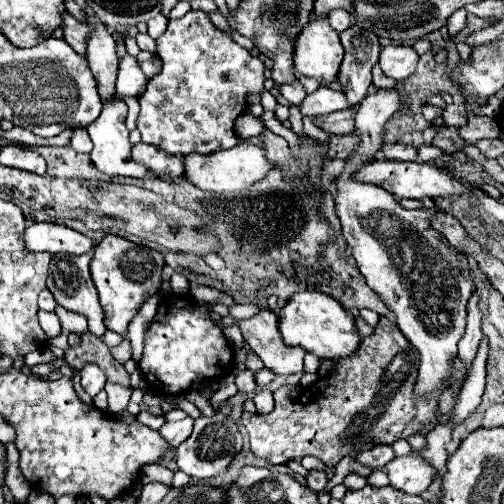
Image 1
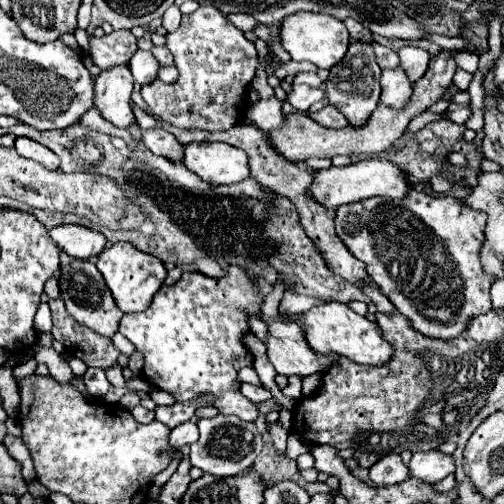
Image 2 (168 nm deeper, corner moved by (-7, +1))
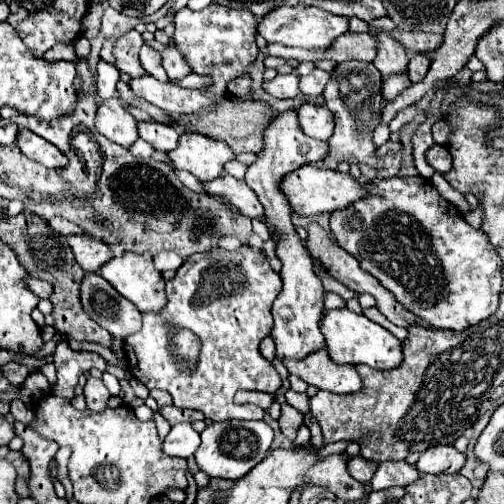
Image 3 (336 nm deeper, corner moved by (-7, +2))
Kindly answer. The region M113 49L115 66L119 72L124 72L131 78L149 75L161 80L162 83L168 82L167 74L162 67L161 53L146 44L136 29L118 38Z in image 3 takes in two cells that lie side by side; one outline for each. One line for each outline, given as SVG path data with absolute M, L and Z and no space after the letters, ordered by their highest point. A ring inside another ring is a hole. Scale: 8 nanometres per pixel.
M136 29L128 31L124 36L115 41L113 55L115 56L115 66L119 72L128 74L131 78L145 77L146 70L140 63L139 52L144 40L140 32Z
M143 43L139 52L140 63L143 69L146 70L149 77L157 78L162 83L168 82L167 74L162 67L161 53L151 48L148 44Z

